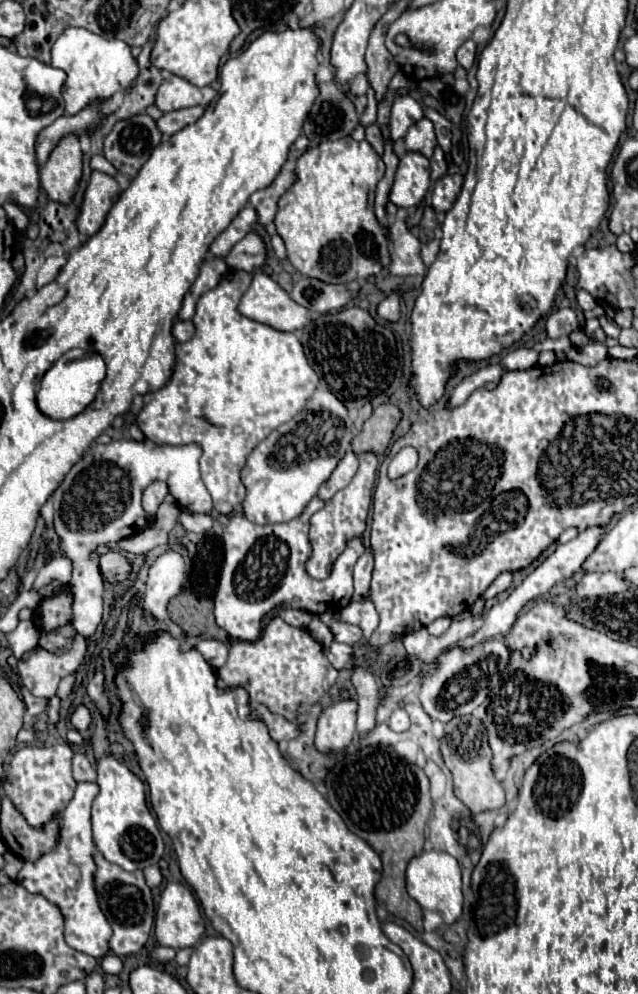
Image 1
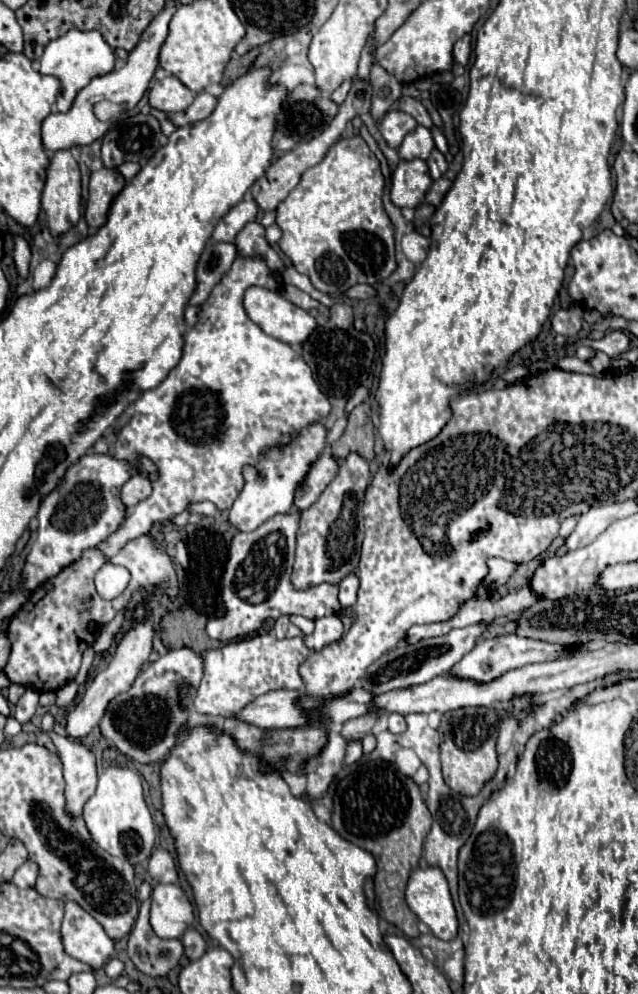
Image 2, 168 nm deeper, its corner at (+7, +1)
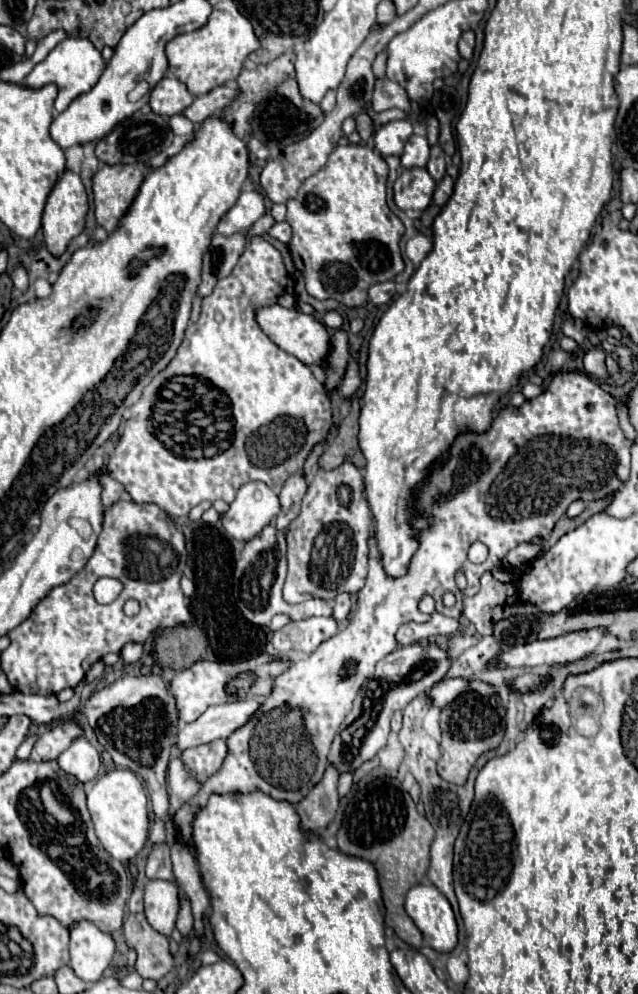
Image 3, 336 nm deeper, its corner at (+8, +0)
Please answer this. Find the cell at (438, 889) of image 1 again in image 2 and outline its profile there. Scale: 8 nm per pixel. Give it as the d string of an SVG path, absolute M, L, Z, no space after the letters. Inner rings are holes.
M417 867L411 871L409 883L407 883L407 905L409 909L419 917L419 921L423 921L431 933L437 939L443 941L451 941L457 937L457 915L455 915L455 907L453 907L453 899L449 893L449 885L445 875L441 873L441 869L437 867Z

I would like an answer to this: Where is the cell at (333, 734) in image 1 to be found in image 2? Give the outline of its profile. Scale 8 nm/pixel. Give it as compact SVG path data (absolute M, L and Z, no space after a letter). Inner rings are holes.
M331 731L329 741L323 747L323 751L305 765L309 799L319 799L325 795L327 787L331 785L331 781L343 767L345 747L347 745L345 745L345 739L341 737L341 733Z

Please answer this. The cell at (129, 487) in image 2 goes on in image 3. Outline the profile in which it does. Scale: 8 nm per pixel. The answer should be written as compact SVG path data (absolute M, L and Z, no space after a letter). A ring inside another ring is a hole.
M102 474L102 486L104 486L104 490L102 490L102 504L104 506L112 506L114 502L118 502L126 494L126 488L120 482L116 482L114 478L110 478L108 474Z

